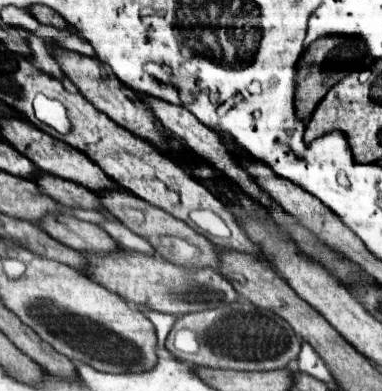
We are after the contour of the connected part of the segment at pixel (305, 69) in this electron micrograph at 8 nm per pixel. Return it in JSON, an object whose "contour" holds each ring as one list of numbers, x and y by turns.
{"contour":[[324,37,314,41,302,55,298,75,296,75,296,107,298,117,304,119,304,123,310,119,312,111,316,109,318,101,346,75,352,71,360,69,360,63,366,59,366,47,358,39,348,39,348,37]]}

